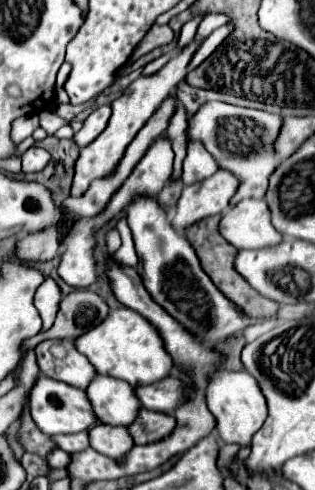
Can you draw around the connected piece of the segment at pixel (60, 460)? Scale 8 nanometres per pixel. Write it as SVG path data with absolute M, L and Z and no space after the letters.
M54 449L54 451L46 457L46 461L48 461L48 465L52 465L52 467L64 467L64 469L68 469L68 465L72 463L72 457L70 457L66 451Z

